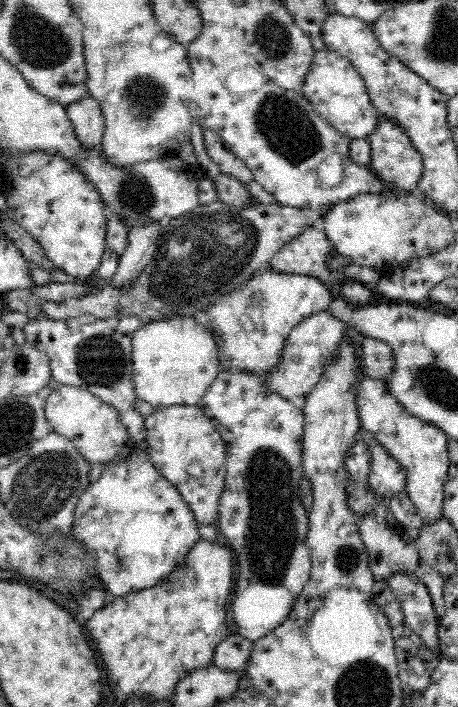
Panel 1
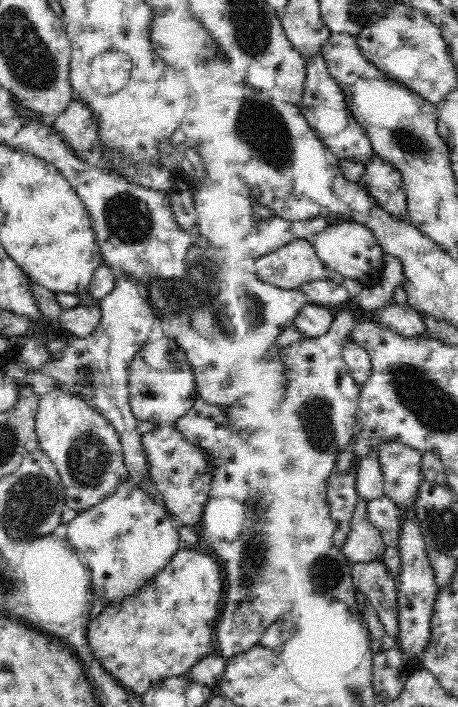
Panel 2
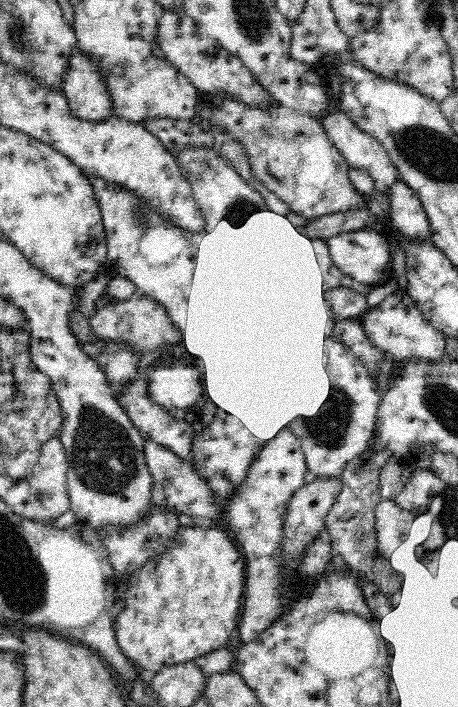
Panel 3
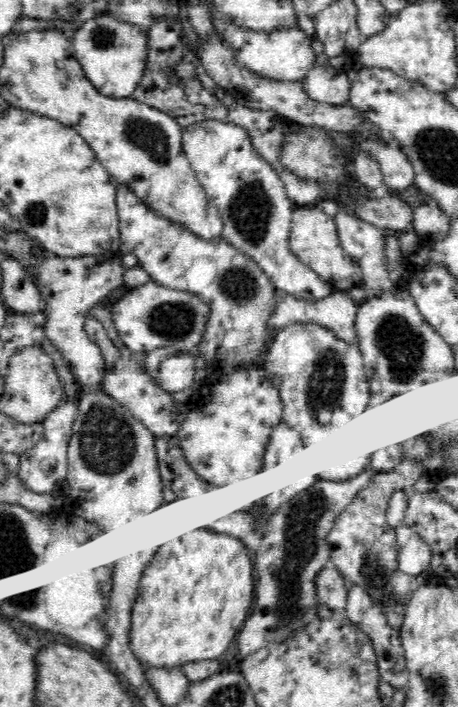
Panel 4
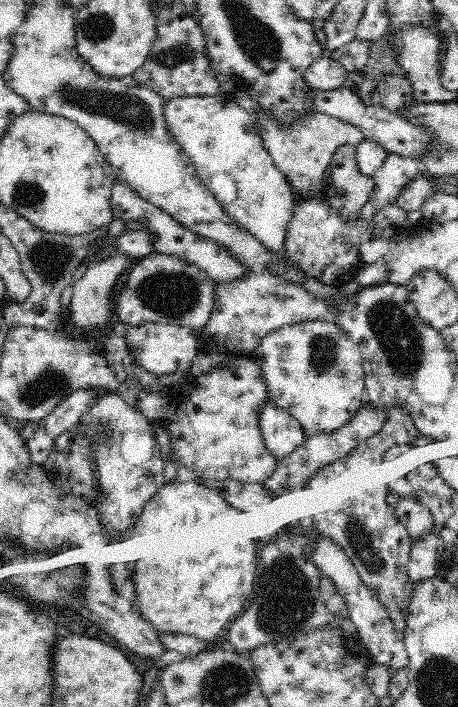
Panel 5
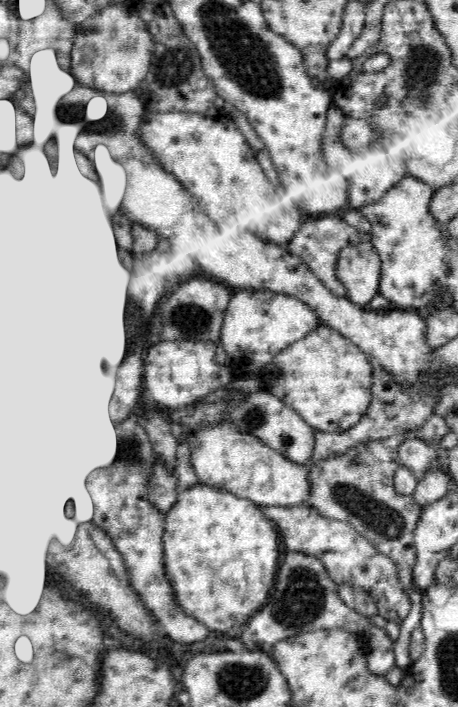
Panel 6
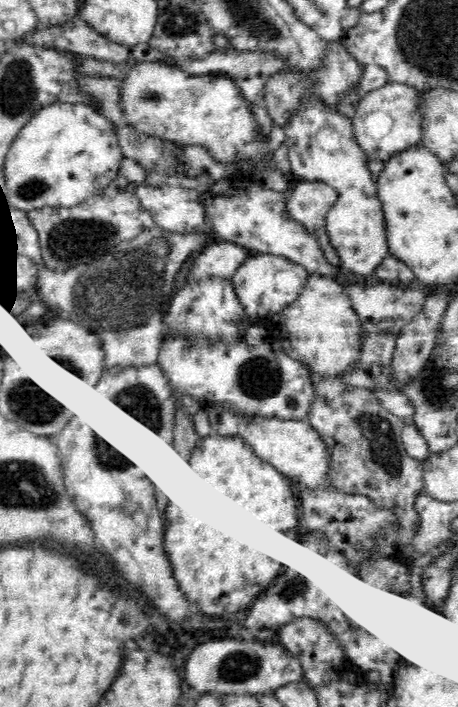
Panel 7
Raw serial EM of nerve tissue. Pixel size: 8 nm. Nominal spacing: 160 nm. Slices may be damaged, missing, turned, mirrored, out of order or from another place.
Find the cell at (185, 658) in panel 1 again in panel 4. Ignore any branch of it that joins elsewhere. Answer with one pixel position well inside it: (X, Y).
(196, 598)

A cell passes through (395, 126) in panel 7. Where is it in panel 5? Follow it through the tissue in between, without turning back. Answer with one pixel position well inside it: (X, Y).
(371, 156)

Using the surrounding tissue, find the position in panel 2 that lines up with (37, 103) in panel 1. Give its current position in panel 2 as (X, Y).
(25, 122)

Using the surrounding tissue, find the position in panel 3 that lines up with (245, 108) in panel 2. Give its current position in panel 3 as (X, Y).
(253, 112)

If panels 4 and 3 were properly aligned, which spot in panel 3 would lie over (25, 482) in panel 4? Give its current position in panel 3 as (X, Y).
(29, 502)

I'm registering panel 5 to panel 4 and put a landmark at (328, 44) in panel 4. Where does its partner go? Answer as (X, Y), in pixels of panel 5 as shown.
(323, 33)

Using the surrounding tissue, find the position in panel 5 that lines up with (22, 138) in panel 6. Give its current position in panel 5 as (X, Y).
(27, 115)

